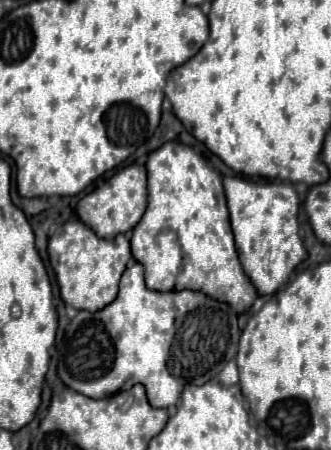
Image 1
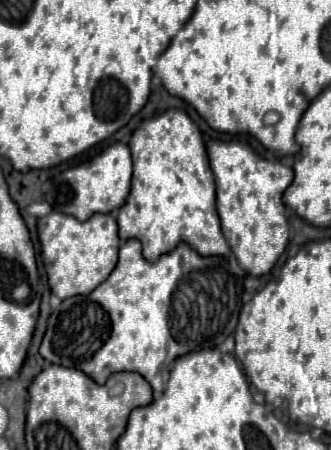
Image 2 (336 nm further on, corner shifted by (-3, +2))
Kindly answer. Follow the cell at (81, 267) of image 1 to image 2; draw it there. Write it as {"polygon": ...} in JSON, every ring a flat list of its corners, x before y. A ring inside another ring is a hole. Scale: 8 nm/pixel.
{"polygon":[[50,212,38,220,38,238,42,244,42,262,50,290,62,300,78,294,90,294,116,266,120,238,116,218,112,214,94,214,80,222,68,214]]}

